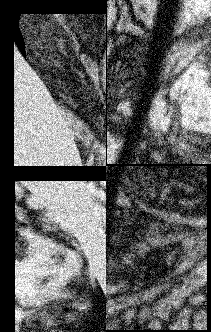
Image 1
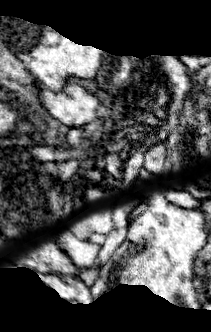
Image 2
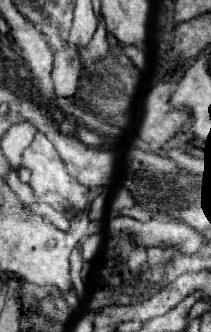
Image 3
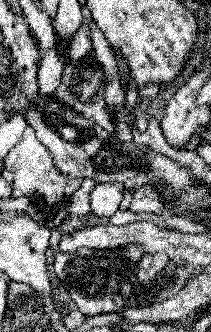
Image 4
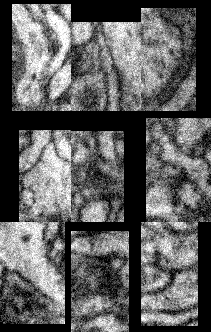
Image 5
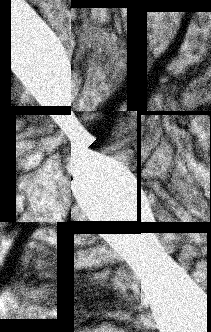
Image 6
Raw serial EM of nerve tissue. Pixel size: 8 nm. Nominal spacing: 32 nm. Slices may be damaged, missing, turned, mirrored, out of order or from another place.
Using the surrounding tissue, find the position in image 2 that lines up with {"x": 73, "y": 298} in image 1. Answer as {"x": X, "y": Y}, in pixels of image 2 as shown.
{"x": 197, "y": 218}

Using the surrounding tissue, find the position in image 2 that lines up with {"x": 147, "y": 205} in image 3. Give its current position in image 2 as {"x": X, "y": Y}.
{"x": 165, "y": 125}

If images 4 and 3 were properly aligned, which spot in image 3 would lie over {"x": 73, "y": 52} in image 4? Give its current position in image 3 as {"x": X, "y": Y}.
{"x": 90, "y": 57}

